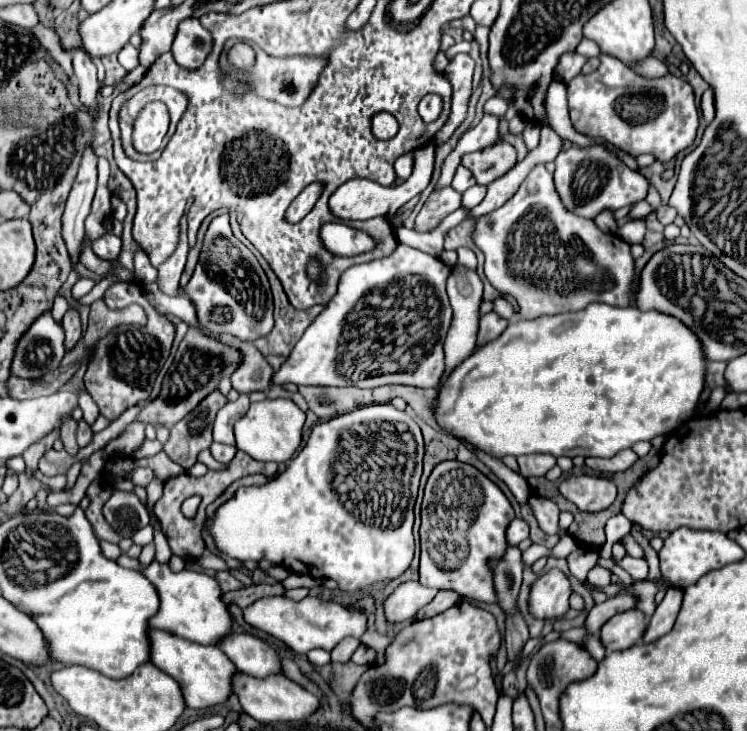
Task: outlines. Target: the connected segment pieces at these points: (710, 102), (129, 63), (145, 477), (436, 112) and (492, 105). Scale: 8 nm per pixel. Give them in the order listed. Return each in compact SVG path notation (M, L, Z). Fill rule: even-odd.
M711 87L703 93L701 111L703 111L703 119L705 119L707 123L711 123L713 117L715 117L715 97L713 97L713 89L711 89Z
M127 43L127 45L117 53L117 59L119 59L119 63L121 63L127 71L131 71L131 69L137 67L137 55L139 55L139 51L137 51L131 43Z
M147 467L137 468L131 473L131 481L133 481L135 485L143 485L143 487L147 487L154 477L155 475L152 474L152 471Z
M435 94L425 95L423 101L419 103L419 115L423 121L435 121L442 111L443 103L441 97Z
M499 95L491 97L491 99L483 105L483 113L491 113L491 115L495 115L495 117L503 117L505 111L507 111L507 101L505 101L503 97L499 97Z

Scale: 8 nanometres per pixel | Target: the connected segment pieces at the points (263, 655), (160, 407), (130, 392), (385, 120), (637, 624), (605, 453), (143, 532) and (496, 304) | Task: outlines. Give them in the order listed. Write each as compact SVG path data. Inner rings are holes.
M231 633L231 637L225 637L219 643L219 647L241 673L253 677L281 673L279 655L259 637L253 637L249 633Z
M189 325L189 331L183 337L183 341L175 353L173 365L169 367L169 371L163 379L163 387L161 387L159 397L145 403L141 409L141 415L137 419L147 421L147 423L159 423L165 427L173 427L189 411L193 411L199 405L199 401L207 393L211 393L211 389L217 389L223 375L229 373L229 377L231 377L235 373L235 369L241 365L241 359L243 359L243 355L237 347L225 345L217 337L205 335L205 333L201 333L201 329Z
M115 283L105 291L103 299L111 309L123 309L131 303L137 303L145 309L147 315L145 327L121 325L115 329L113 335L99 339L89 359L89 367L85 373L85 389L91 393L101 415L105 415L107 419L117 419L125 409L137 405L151 395L153 377L169 357L169 349L175 337L175 325L147 301L139 283ZM143 333L149 337L137 337Z
M381 111L381 113L375 113L371 117L371 131L373 135L379 140L389 140L389 137L393 137L399 129L399 124L393 115L389 115L387 111Z
M631 609L631 611L623 611L611 617L601 627L599 637L607 653L611 653L611 651L621 651L621 649L629 649L631 645L637 645L645 629L647 629L645 615L639 609Z
M591 303L587 309L577 313L559 313L553 317L539 317L535 321L525 319L511 319L509 327L503 331L503 335L485 347L479 347L473 351L471 357L467 357L445 381L445 385L439 387L437 397L437 421L443 429L447 429L453 437L465 439L473 443L477 449L483 449L491 453L493 457L503 455L529 455L529 453L551 453L555 457L567 455L567 457L613 457L621 449L633 447L637 441L651 441L655 435L669 435L673 433L683 421L687 421L699 401L699 395L705 385L705 367L707 359L703 357L703 345L691 329L683 325L683 321L663 315L659 311L639 311L635 305L629 307L611 307L605 303Z
M147 525L147 527L143 527L143 529L139 529L133 537L133 543L135 545L139 545L139 547L143 547L143 545L147 545L147 543L151 543L154 539L154 530L151 529L151 525Z
M497 297L493 299L493 311L503 317L503 319L511 319L513 317L513 307L503 299L503 297Z

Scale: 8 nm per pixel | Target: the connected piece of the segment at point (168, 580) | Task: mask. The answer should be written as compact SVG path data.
M121 555L117 559L121 567L133 569L143 573L157 589L159 593L159 613L149 621L151 627L155 629L165 629L173 635L179 635L183 639L201 643L201 645L217 645L221 637L231 633L231 615L229 607L221 599L221 589L219 583L199 571L193 569L183 569L183 571L171 571L169 563L159 563L153 559L147 567L139 563L139 559L131 559L127 555Z

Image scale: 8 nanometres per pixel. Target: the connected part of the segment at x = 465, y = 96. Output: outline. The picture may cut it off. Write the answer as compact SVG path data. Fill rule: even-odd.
M467 53L455 55L455 59L449 61L445 69L445 77L451 81L453 87L453 103L451 103L451 117L447 119L447 125L435 135L435 143L445 143L453 131L459 127L459 123L465 119L467 103L471 97L471 77L473 77L473 59Z

